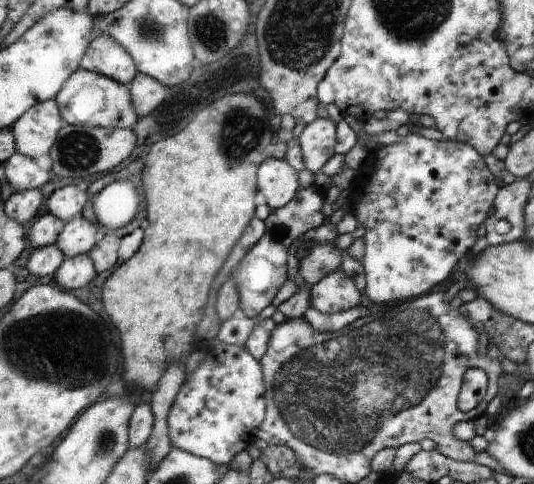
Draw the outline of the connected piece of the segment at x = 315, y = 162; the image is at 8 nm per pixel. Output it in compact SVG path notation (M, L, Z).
M317 118L315 122L307 124L299 134L299 146L303 154L305 170L317 176L321 166L335 156L335 140L337 140L337 126L329 118Z

